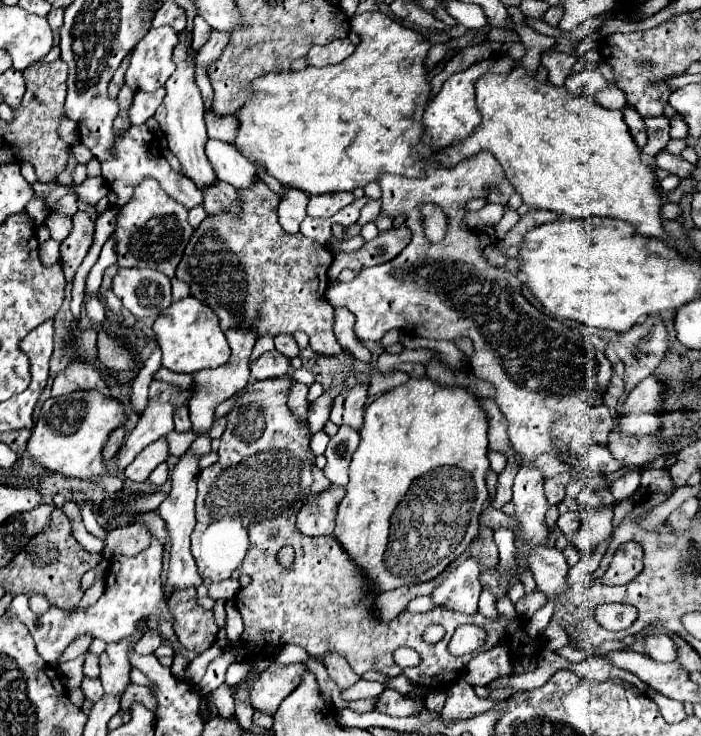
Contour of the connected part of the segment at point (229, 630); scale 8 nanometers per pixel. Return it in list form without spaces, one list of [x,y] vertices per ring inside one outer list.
[[[226,601],[226,613],[228,613],[228,617],[226,617],[226,635],[236,643],[242,637],[244,627],[242,627],[242,617],[240,617],[234,601]]]

